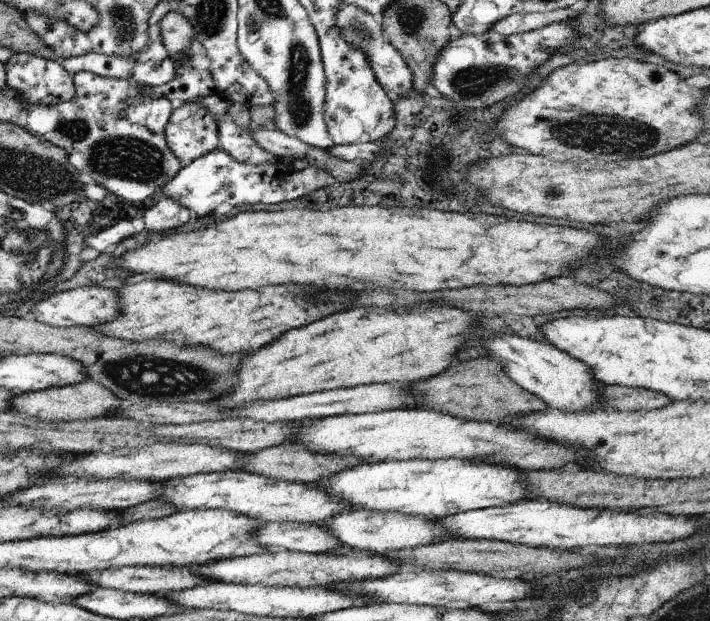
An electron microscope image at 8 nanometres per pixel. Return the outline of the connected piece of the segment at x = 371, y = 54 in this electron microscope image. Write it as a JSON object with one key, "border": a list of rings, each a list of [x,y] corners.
{"border":[[[346,3],[342,4],[338,8],[338,14],[336,14],[336,26],[342,34],[342,38],[350,44],[350,46],[360,46],[360,50],[366,54],[370,66],[377,78],[377,81],[382,87],[388,87],[392,92],[392,96],[398,96],[398,98],[404,98],[412,92],[414,84],[414,74],[412,70],[408,68],[408,64],[404,62],[404,58],[384,36],[383,26],[379,17],[370,14],[367,10],[362,10],[358,6]]]}

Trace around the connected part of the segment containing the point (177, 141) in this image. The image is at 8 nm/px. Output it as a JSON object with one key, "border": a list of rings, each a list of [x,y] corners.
{"border":[[[197,99],[176,104],[165,128],[168,148],[180,162],[192,162],[218,149],[217,119]]]}

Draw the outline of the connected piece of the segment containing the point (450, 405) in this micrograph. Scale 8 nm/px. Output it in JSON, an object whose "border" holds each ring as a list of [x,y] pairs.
{"border":[[[478,358],[470,360],[470,362],[455,362],[450,368],[447,368],[438,374],[424,380],[424,382],[410,383],[410,394],[414,396],[418,409],[436,410],[442,414],[452,414],[458,418],[466,418],[466,420],[490,421],[496,424],[512,422],[514,418],[522,418],[528,412],[542,412],[549,407],[546,402],[538,398],[535,394],[528,392],[522,388],[520,384],[516,384],[504,370],[502,364],[494,358]]]}

